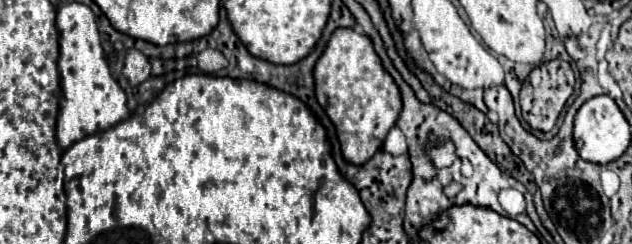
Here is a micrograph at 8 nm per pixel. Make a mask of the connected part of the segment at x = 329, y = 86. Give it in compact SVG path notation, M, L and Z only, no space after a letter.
M353 29L333 31L313 73L315 97L335 125L345 161L351 165L363 165L379 151L385 135L401 113L401 95L395 81L383 69L381 59L373 51L371 39Z

